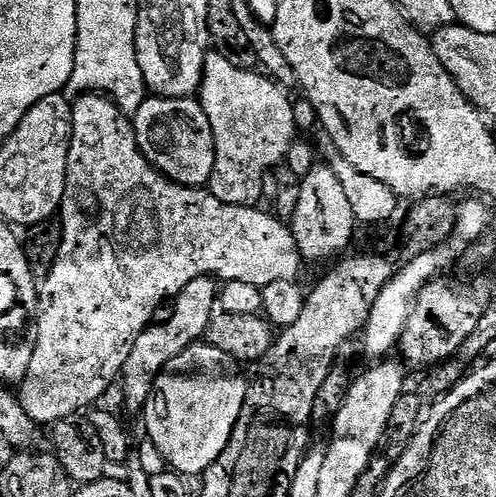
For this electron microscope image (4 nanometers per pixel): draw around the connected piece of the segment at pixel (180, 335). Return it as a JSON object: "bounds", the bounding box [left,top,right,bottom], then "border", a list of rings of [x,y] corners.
{"bounds":[120,275,219,413],"border":[[[209,275],[196,277],[196,281],[188,281],[188,285],[184,285],[184,289],[173,300],[172,306],[174,306],[174,312],[167,317],[166,323],[161,323],[161,321],[155,322],[142,331],[140,337],[136,337],[136,341],[132,345],[132,353],[128,353],[128,361],[124,361],[124,369],[120,376],[122,399],[126,402],[128,410],[138,411],[138,413],[145,412],[146,403],[152,397],[152,389],[156,385],[156,381],[166,371],[168,361],[180,357],[180,353],[184,353],[184,349],[188,349],[193,343],[199,342],[205,336],[208,329],[208,321],[216,314],[216,308],[219,306],[219,303],[219,280],[211,279]]]}

